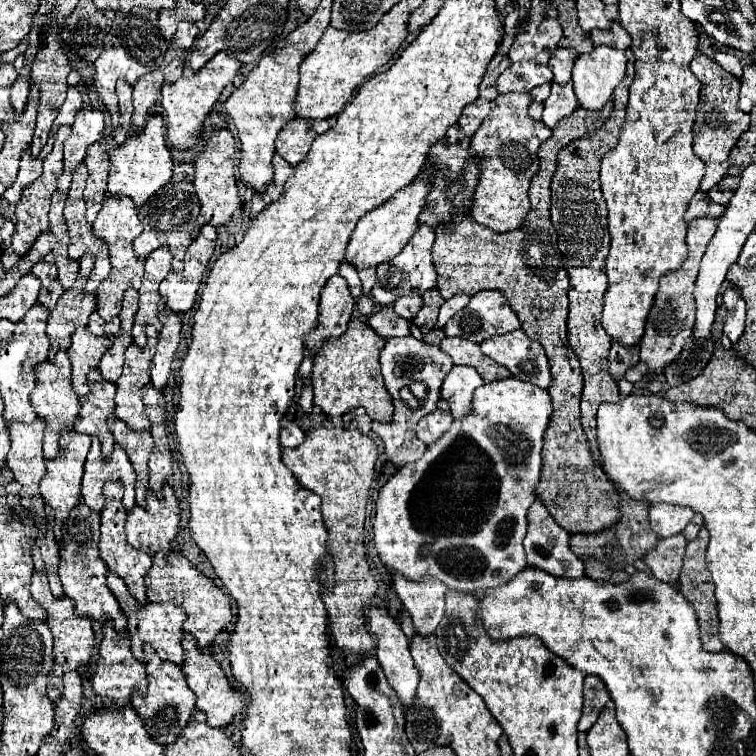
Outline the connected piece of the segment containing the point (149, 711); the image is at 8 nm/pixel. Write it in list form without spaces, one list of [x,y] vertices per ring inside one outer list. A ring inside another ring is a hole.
[[[146,649],[146,673],[148,673],[148,691],[146,691],[146,695],[134,693],[132,707],[142,717],[144,727],[146,727],[148,735],[152,737],[152,741],[166,747],[172,741],[176,741],[176,737],[178,737],[178,733],[182,733],[182,729],[186,729],[190,715],[194,713],[194,693],[188,689],[182,669],[174,663],[162,661],[154,653],[154,649]]]

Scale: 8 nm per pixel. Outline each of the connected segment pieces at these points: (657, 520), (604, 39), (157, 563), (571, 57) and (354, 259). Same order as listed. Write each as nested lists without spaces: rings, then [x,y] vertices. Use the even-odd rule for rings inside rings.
[[[666,503],[650,505],[650,525],[658,537],[670,537],[682,533],[682,529],[690,523],[692,517],[694,511],[690,507],[666,505]]]
[[[612,23],[612,29],[608,29],[608,31],[596,29],[594,33],[590,33],[590,37],[592,37],[596,47],[598,45],[610,45],[610,47],[622,49],[622,51],[626,51],[630,47],[630,35],[620,27],[620,23]]]
[[[170,553],[166,555],[154,555],[152,557],[152,569],[146,575],[146,593],[152,603],[170,603],[174,601],[186,611],[186,621],[182,625],[182,631],[189,633],[198,641],[200,647],[210,647],[214,643],[216,635],[222,633],[232,623],[232,605],[228,595],[214,585],[212,579],[204,577],[186,557]]]
[[[556,49],[554,51],[554,55],[550,57],[550,69],[554,73],[554,83],[566,85],[570,81],[574,61],[576,61],[574,49]]]
[[[424,171],[420,177],[416,177],[416,181],[410,187],[402,189],[402,193],[396,193],[394,199],[368,211],[352,231],[350,243],[346,247],[346,261],[352,267],[356,267],[356,271],[362,271],[390,261],[390,257],[396,257],[404,249],[406,241],[418,231],[418,213],[422,211],[428,191],[430,185],[426,181],[426,171]]]

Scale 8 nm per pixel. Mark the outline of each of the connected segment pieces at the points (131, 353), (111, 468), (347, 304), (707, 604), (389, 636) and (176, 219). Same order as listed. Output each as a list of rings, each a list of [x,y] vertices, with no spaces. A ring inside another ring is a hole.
[[[154,327],[146,329],[148,343],[144,349],[130,345],[126,349],[124,371],[116,383],[116,417],[122,419],[134,431],[150,431],[150,421],[144,413],[142,389],[150,383],[150,361],[156,353],[158,333]]]
[[[92,437],[92,447],[86,457],[84,465],[84,477],[82,477],[82,501],[92,509],[100,513],[105,504],[103,487],[108,481],[120,481],[124,485],[124,507],[130,511],[136,501],[134,501],[134,481],[136,473],[132,469],[132,463],[128,461],[124,449],[114,447],[114,453],[108,461],[102,459],[100,455],[100,441]]]
[[[332,275],[326,285],[322,287],[320,295],[320,317],[318,327],[306,335],[306,349],[314,357],[326,339],[338,337],[348,329],[352,311],[354,311],[354,299],[348,291],[346,279],[340,275]]]
[[[702,527],[698,537],[694,541],[688,543],[686,547],[686,555],[684,555],[684,565],[682,565],[682,573],[680,573],[680,591],[682,595],[692,603],[696,615],[698,615],[698,623],[700,623],[700,637],[702,637],[702,645],[706,651],[722,651],[724,645],[718,637],[718,613],[716,613],[716,597],[714,597],[714,583],[712,583],[712,575],[708,571],[708,565],[704,561],[706,555],[706,547],[708,547],[708,531]]]
[[[370,607],[368,609],[368,623],[370,623],[370,633],[376,635],[376,657],[386,673],[386,679],[390,683],[390,687],[396,691],[402,707],[404,707],[404,713],[408,711],[408,707],[414,703],[416,699],[416,689],[418,689],[418,681],[420,681],[420,673],[412,661],[412,655],[410,655],[410,649],[408,649],[408,639],[406,635],[402,633],[400,625],[384,611],[380,609],[374,609]]]
[[[176,161],[176,169],[174,175],[170,179],[170,185],[166,185],[162,191],[158,191],[152,197],[152,207],[142,207],[138,209],[140,213],[140,221],[144,225],[144,231],[140,233],[140,237],[134,241],[134,253],[140,259],[146,259],[152,251],[156,251],[158,247],[168,247],[172,251],[172,269],[180,271],[182,269],[182,261],[184,261],[184,253],[188,249],[188,245],[192,243],[192,233],[194,233],[194,225],[198,221],[198,201],[196,201],[196,193],[194,187],[190,187],[190,177],[188,177],[188,163],[180,163]]]

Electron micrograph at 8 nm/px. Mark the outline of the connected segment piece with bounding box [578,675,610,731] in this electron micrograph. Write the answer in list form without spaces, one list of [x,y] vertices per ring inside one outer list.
[[[588,675],[584,681],[584,709],[578,723],[578,731],[588,731],[596,723],[600,711],[606,707],[608,701],[610,701],[610,695],[604,683],[598,677]]]

